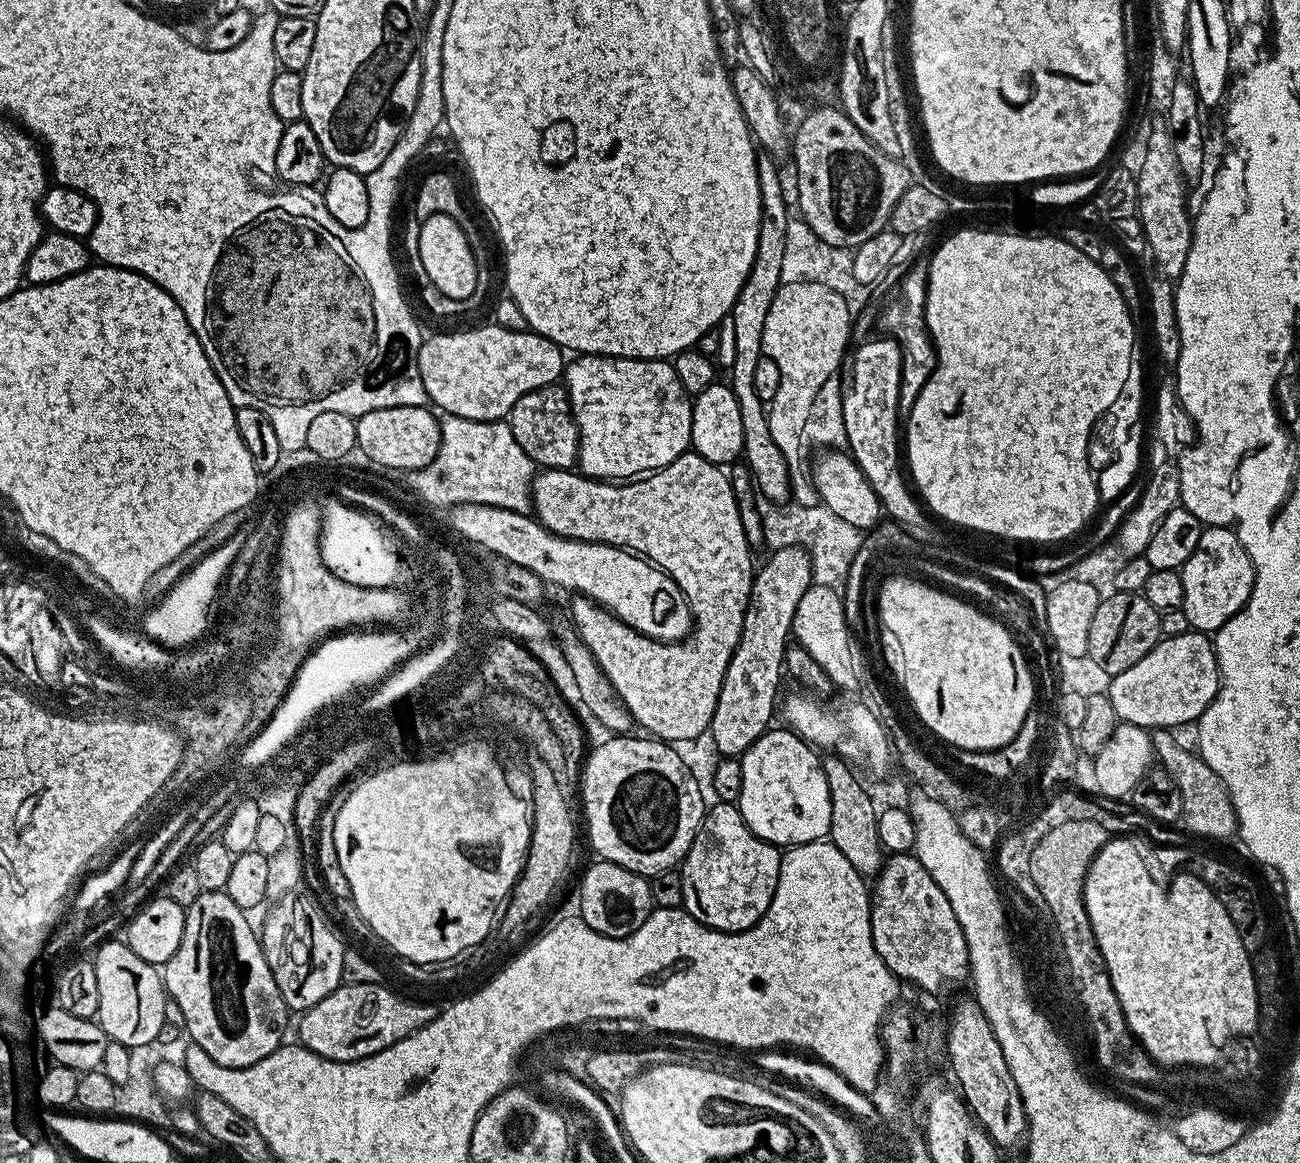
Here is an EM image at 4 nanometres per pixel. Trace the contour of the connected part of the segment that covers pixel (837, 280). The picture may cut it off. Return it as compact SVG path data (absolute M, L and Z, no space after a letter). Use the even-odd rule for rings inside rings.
M790 218L786 222L786 259L782 262L781 284L794 282L818 282L822 286L830 286L834 294L842 294L846 306L857 314L870 301L869 285L858 282L854 278L854 258L846 248L830 246L830 242L822 242L814 230L803 218Z

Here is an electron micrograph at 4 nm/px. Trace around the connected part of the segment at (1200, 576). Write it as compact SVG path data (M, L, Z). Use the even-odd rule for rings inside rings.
M1208 526L1201 531L1194 554L1190 554L1179 574L1189 625L1197 632L1215 634L1235 612L1244 609L1256 580L1256 565L1231 527Z

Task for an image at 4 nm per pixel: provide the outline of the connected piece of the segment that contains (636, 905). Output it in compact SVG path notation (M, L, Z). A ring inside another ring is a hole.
M597 859L595 863L585 870L584 877L580 880L579 919L584 920L586 926L590 926L598 934L621 940L630 934L634 934L634 930L638 930L638 926L642 926L642 922L646 922L648 915L654 911L648 880L639 876L637 872L626 870L609 860Z

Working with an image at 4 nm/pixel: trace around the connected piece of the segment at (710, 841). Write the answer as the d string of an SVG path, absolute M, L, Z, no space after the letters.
M736 804L713 805L705 811L694 842L678 868L682 878L682 907L707 928L745 932L766 914L774 898L782 852L777 845L767 844L752 833Z

